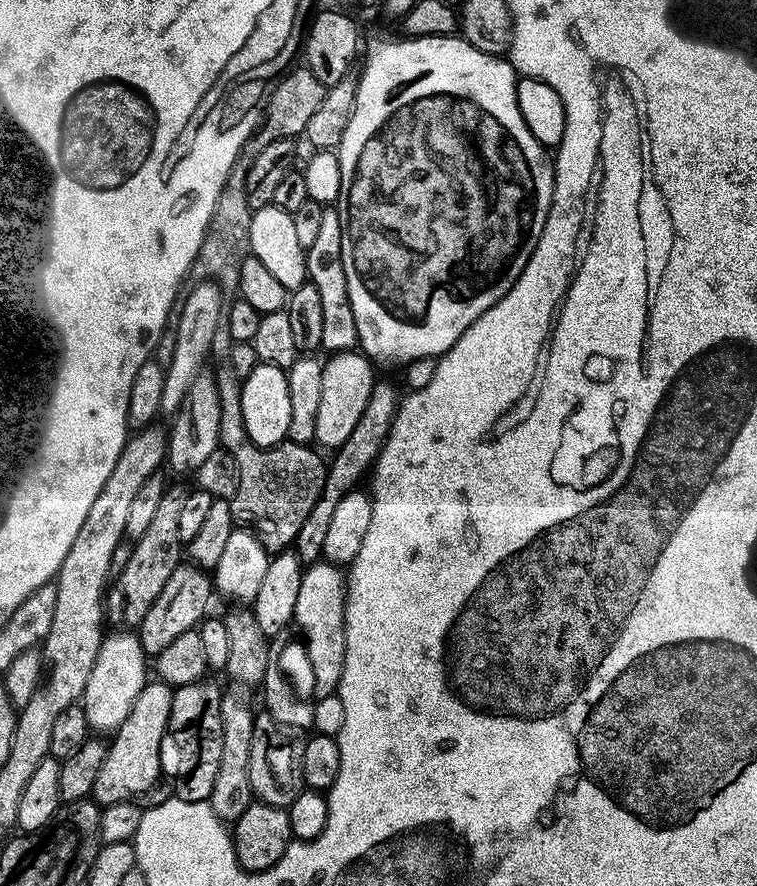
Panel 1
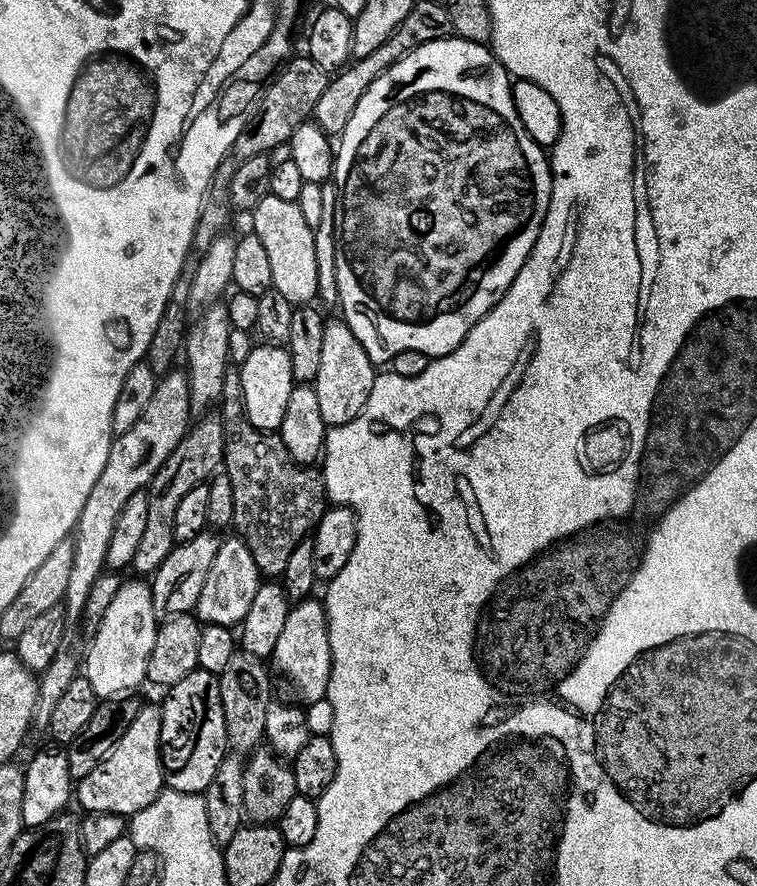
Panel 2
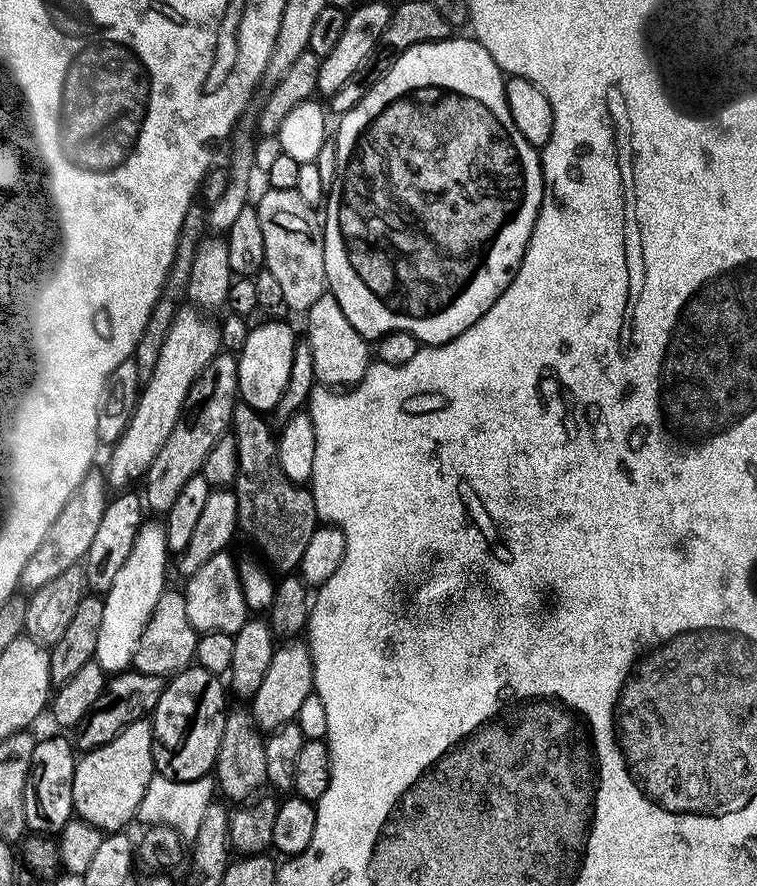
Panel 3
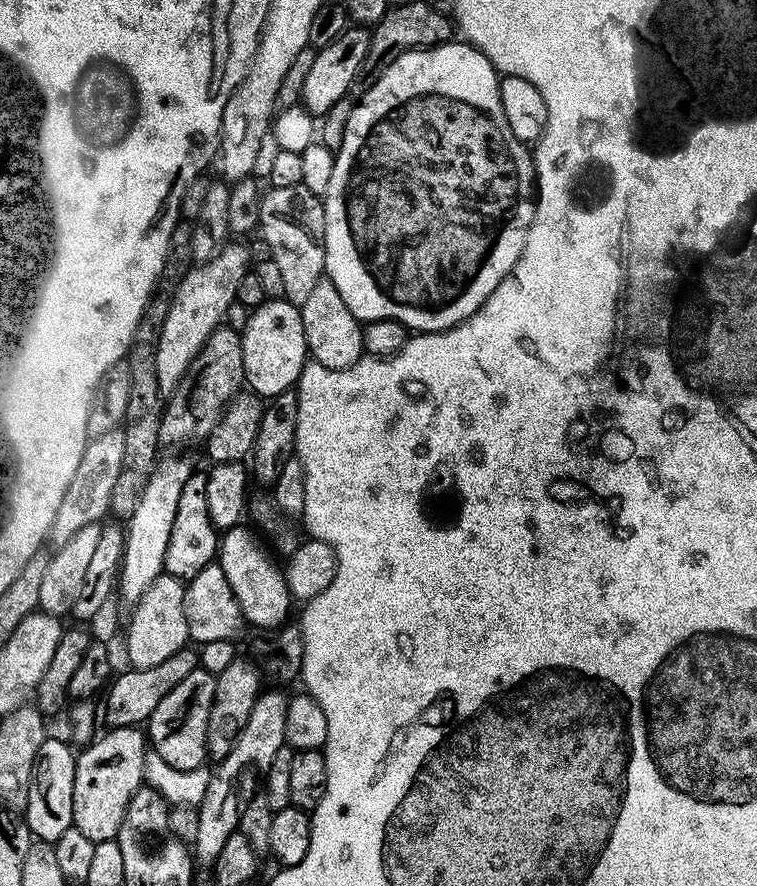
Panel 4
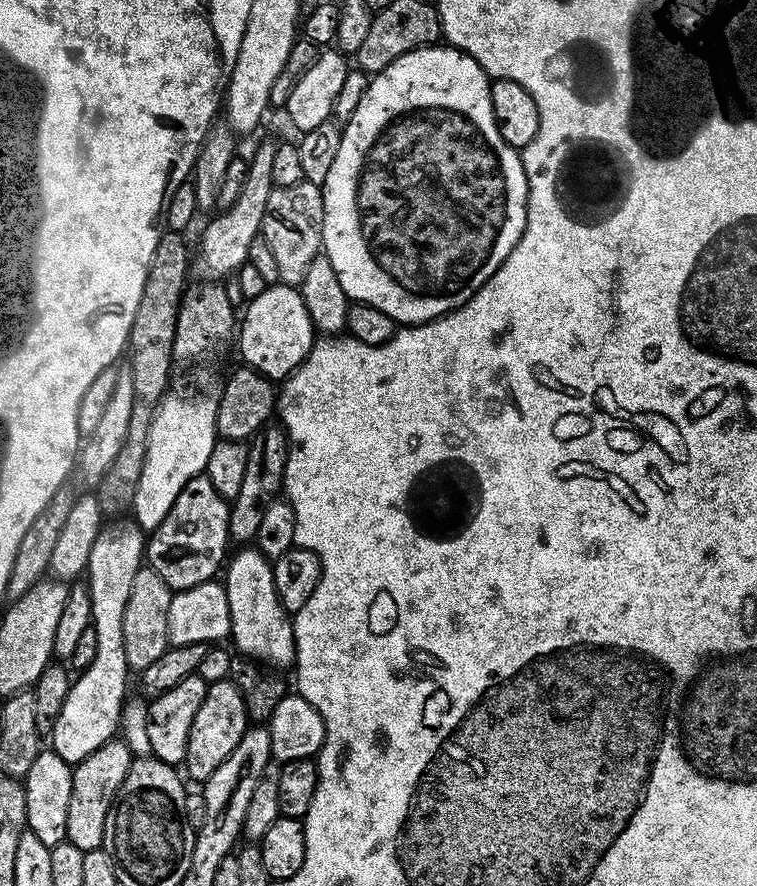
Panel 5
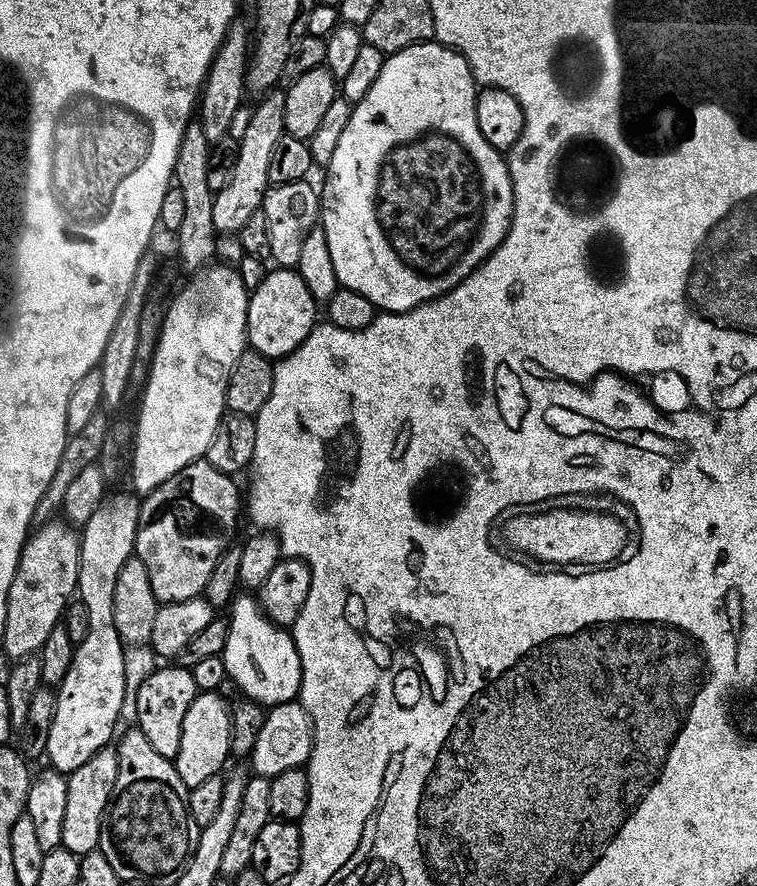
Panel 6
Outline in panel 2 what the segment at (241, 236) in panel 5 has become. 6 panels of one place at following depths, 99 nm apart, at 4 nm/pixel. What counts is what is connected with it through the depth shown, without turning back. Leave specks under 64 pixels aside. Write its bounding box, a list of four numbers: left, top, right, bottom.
[62,370,191,617]

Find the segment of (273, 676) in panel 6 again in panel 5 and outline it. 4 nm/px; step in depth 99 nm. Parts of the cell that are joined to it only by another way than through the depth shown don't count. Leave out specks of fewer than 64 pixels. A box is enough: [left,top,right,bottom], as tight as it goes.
[222,546,296,670]

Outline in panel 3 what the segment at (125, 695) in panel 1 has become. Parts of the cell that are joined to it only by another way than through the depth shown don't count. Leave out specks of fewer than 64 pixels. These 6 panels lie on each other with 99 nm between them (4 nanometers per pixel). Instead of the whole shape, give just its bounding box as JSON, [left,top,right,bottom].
[94,523,168,674]

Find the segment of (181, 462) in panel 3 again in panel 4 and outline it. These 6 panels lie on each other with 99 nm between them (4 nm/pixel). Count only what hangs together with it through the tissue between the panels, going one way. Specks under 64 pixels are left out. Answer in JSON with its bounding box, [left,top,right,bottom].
[160,326,245,448]

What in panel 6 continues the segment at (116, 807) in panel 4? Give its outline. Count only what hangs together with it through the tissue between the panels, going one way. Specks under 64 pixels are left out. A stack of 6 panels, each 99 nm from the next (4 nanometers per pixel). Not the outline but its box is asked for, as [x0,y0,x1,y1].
[60,747,118,856]

